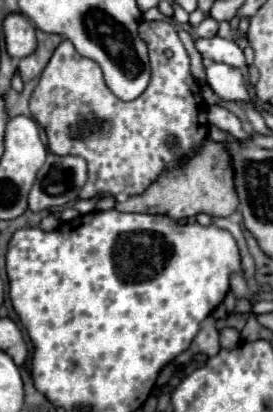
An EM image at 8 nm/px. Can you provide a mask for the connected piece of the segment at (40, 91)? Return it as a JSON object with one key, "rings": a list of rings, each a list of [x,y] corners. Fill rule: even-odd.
{"rings":[[[141,20],[139,34],[149,46],[151,60],[151,82],[147,90],[131,100],[123,102],[117,98],[103,82],[101,68],[79,54],[69,40],[63,40],[53,52],[47,68],[41,74],[39,84],[31,94],[31,114],[45,128],[49,150],[57,156],[81,156],[87,160],[87,182],[79,192],[79,198],[95,198],[95,196],[111,196],[111,194],[129,194],[137,196],[147,190],[147,186],[167,168],[177,166],[183,156],[191,156],[193,148],[203,142],[209,134],[207,124],[207,108],[203,104],[199,84],[189,72],[189,54],[181,44],[177,30],[169,22],[147,22]],[[165,50],[171,50],[173,56],[167,58]]]}

